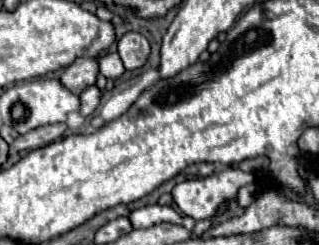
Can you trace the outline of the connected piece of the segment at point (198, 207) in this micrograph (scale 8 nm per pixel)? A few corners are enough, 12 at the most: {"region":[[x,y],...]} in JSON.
{"region":[[221,169],[173,189],[177,207],[193,219],[215,213],[223,199],[255,175]]}

